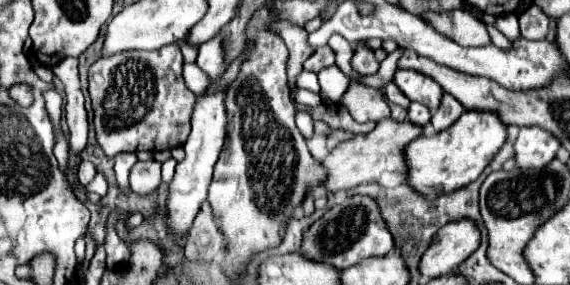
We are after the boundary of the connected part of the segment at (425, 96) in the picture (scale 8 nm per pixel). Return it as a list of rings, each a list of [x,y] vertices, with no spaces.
[[[397,70],[394,74],[394,82],[411,102],[427,104],[431,112],[439,108],[443,98],[443,88],[429,76],[415,70]]]

